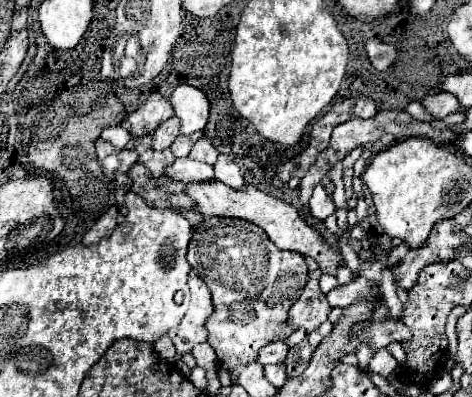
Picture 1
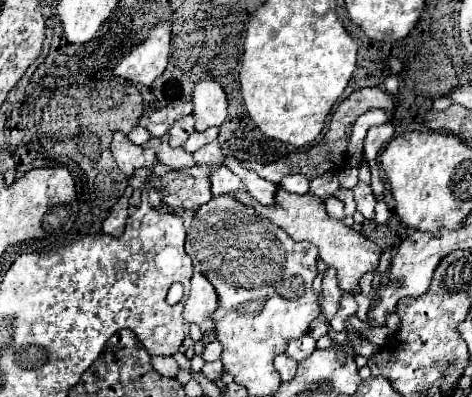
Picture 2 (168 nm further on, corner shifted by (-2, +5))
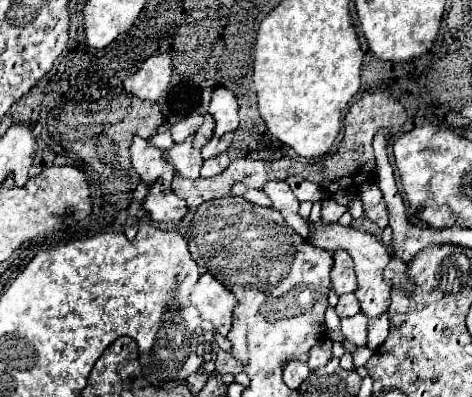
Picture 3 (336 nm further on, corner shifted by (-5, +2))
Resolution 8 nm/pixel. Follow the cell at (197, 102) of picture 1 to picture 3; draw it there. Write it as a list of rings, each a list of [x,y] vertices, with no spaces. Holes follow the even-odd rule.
[[[215,89],[211,105],[209,105],[209,113],[215,119],[215,135],[225,135],[227,131],[235,131],[239,127],[239,105],[237,105],[237,97],[229,91],[229,89]]]

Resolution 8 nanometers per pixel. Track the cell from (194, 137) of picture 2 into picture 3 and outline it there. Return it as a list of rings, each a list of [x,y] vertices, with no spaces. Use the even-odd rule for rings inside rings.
[[[225,133],[223,137],[213,137],[213,139],[209,141],[209,145],[201,149],[201,153],[203,153],[203,157],[205,157],[205,159],[215,157],[215,155],[219,155],[219,153],[227,151],[227,149],[229,149],[229,145],[231,145],[231,141],[233,141],[233,133]]]

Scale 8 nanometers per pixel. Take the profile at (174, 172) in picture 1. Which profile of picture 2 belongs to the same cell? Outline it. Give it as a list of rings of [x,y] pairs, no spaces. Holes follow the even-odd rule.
[[[218,166],[216,170],[210,172],[210,184],[212,184],[212,196],[244,190],[244,184],[240,182],[240,178],[234,172],[230,172],[226,166]]]

